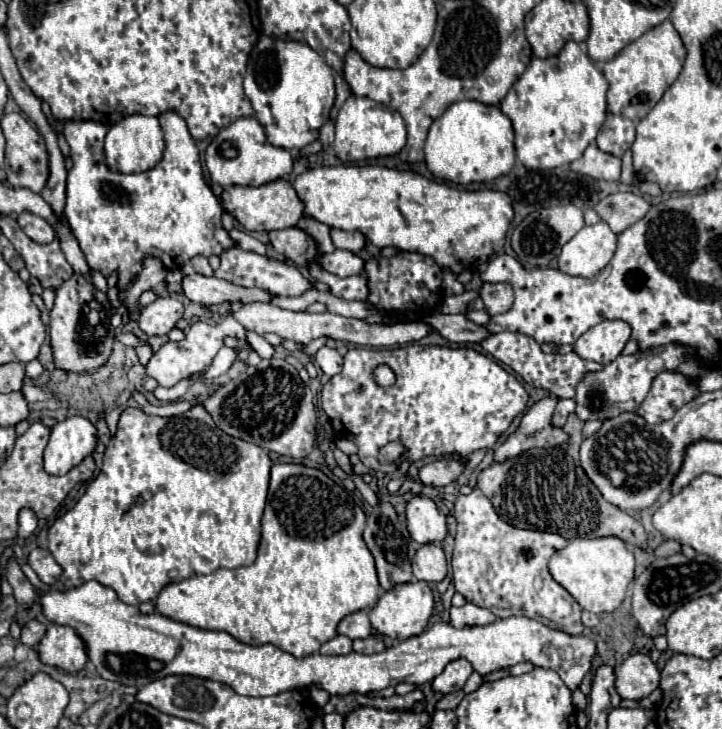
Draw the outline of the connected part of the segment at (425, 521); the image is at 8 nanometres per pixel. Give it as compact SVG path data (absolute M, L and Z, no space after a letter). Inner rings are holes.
M416 495L406 503L406 525L408 525L412 539L418 545L424 545L426 541L442 543L442 539L446 537L446 515L436 507L436 503L432 499L422 497L422 495Z

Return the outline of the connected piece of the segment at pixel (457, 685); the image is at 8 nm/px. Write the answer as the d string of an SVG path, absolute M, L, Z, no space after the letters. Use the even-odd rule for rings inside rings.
M454 659L446 665L446 669L432 681L432 689L438 693L452 693L464 687L466 679L472 673L472 665L468 659Z

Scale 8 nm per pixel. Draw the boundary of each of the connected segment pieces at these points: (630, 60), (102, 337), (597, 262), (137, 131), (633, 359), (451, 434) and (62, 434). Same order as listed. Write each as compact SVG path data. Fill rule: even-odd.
M670 19L662 21L660 25L626 45L612 61L606 61L602 69L610 85L606 93L608 111L638 123L662 99L662 93L676 81L678 73L682 71L684 57L686 49L674 25L670 25Z
M72 275L56 291L56 301L50 311L50 347L54 367L66 373L94 373L108 363L112 345L116 341L114 327L110 325L110 303L102 291L98 291L84 277Z
M598 221L596 225L582 227L562 247L558 269L572 277L594 277L608 265L614 249L616 235L604 221Z
M146 115L124 117L122 121L110 127L104 139L106 165L110 167L110 171L118 171L118 173L148 171L162 159L162 151L164 151L164 133L156 117L146 117Z
M638 351L634 355L620 355L612 363L608 363L598 373L586 373L586 377L578 383L576 389L576 415L582 421L590 419L610 419L624 411L636 411L640 403L646 399L644 393L648 393L646 387L650 387L654 379L654 371L648 369L650 357L654 357L658 351ZM644 387L644 389L642 389Z
M404 345L396 349L354 347L348 349L348 353L344 355L344 369L322 387L322 409L330 417L332 429L342 431L344 427L350 439L354 439L358 447L360 461L368 469L382 473L394 471L394 463L388 465L378 463L378 451L390 441L402 443L406 449L402 457L408 457L410 461L418 461L428 455L466 457L478 449L494 447L500 433L504 433L512 423L512 419L526 409L526 403L528 403L528 393L514 375L510 375L494 359L468 347L456 347L456 349L440 347L440 345ZM380 363L390 365L396 373L396 383L390 389L382 389L380 385L374 385L372 371L374 365Z
M70 417L52 427L44 451L44 471L64 475L96 447L96 427L86 417Z

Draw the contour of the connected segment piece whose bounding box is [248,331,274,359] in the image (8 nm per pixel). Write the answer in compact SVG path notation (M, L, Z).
M248 331L248 343L252 345L252 349L254 349L262 359L272 359L272 357L274 357L274 347L272 347L264 337L260 337L258 333L250 333L250 331Z

